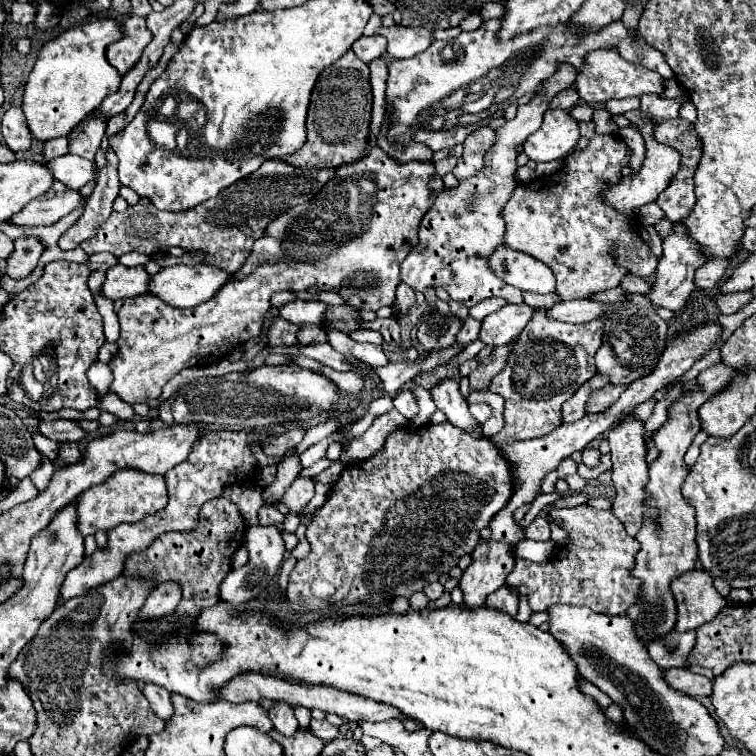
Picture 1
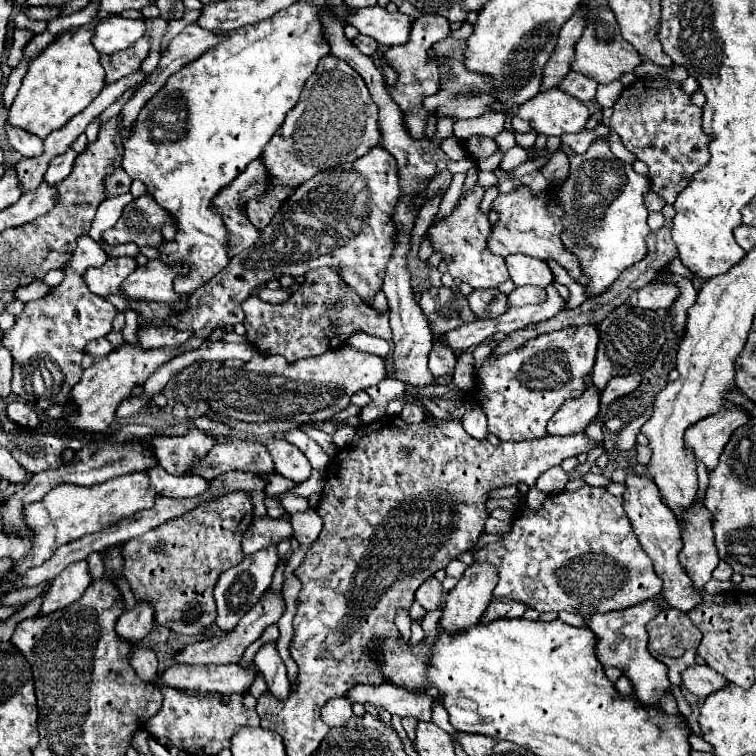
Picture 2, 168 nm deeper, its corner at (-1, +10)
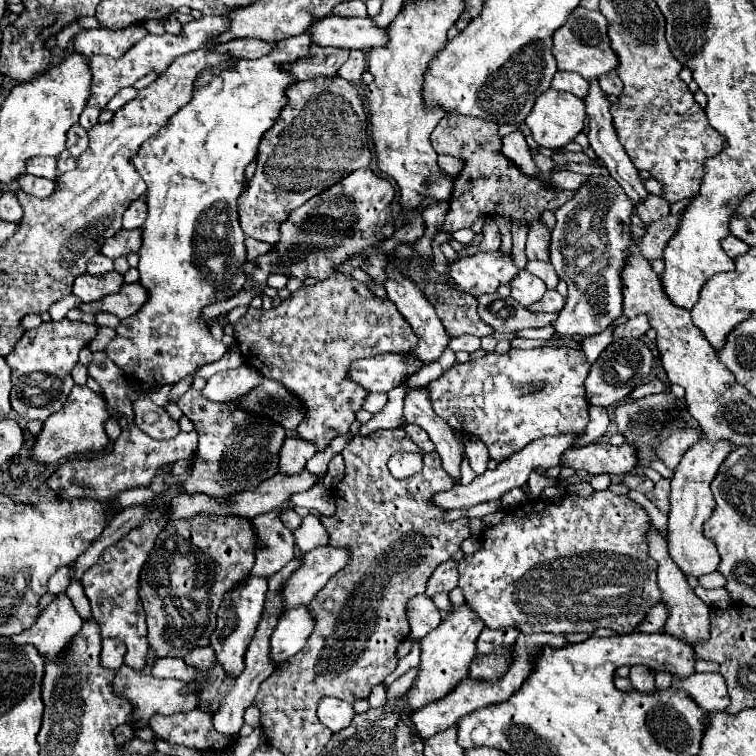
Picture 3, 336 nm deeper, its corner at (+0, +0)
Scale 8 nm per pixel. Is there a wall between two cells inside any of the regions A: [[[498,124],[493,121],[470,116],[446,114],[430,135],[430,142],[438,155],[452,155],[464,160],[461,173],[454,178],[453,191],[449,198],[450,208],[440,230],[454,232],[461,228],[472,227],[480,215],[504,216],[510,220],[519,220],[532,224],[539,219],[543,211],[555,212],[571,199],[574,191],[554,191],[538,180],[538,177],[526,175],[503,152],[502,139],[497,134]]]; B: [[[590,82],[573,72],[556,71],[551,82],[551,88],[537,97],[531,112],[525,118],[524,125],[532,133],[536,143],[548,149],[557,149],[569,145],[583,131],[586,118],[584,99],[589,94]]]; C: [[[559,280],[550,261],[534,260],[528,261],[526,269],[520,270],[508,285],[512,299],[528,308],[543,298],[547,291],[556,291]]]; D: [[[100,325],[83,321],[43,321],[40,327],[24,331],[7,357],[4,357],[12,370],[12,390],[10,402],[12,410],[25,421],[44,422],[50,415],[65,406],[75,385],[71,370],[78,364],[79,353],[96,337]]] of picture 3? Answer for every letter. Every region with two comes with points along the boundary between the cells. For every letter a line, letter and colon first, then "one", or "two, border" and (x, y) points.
A: one
B: two, border (551, 88), (571, 92), (583, 100)
C: two, border (526, 267), (545, 283), (548, 290)
D: one

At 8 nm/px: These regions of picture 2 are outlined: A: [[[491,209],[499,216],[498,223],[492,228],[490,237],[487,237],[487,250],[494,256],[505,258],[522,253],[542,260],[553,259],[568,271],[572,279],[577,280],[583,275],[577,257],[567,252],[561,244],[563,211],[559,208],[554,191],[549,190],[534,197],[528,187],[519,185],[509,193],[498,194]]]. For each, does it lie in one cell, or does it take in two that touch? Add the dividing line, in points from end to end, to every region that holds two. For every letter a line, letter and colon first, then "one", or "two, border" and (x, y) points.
A: one

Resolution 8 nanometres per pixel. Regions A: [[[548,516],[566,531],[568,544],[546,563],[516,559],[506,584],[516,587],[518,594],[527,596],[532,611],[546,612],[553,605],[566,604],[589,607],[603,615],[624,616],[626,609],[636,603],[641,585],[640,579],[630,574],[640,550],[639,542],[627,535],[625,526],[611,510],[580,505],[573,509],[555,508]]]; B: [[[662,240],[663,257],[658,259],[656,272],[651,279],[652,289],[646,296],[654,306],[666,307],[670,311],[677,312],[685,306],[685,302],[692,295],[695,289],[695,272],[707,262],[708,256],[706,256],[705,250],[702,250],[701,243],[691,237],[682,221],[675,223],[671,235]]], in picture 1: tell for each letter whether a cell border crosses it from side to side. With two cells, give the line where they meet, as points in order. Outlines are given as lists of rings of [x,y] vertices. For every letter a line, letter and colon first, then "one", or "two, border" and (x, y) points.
A: one
B: one

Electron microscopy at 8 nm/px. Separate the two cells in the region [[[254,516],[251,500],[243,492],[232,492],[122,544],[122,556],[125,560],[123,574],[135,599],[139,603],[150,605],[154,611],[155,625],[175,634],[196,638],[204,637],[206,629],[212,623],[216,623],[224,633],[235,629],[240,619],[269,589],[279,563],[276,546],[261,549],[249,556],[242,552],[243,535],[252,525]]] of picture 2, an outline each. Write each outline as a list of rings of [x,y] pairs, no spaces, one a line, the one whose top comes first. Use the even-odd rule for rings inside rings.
[[[232,492],[122,544],[122,556],[125,560],[123,574],[135,599],[139,603],[150,605],[154,611],[155,625],[183,636],[204,637],[206,629],[215,623],[217,616],[213,589],[222,573],[241,564],[247,558],[242,552],[242,539],[252,525],[254,516],[251,500],[243,492]]]
[[[276,546],[261,549],[247,556],[241,564],[228,569],[219,577],[213,589],[214,600],[217,605],[217,616],[215,623],[224,633],[229,633],[238,625],[240,619],[254,607],[255,603],[269,589],[274,576],[274,570],[278,566],[278,551]]]

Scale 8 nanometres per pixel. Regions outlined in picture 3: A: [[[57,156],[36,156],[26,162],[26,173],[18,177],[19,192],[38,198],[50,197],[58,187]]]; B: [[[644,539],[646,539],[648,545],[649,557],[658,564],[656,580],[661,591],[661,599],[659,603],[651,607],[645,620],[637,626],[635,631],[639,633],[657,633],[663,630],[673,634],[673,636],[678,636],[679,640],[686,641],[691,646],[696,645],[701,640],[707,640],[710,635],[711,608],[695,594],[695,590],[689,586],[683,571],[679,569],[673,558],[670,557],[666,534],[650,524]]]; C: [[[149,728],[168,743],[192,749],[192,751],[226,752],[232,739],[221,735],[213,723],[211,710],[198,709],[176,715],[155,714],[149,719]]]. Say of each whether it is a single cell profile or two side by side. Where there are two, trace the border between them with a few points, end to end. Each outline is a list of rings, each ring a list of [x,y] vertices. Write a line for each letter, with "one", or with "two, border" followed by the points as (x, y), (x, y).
A: two, border (26, 173), (29, 172), (45, 178), (57, 178)
B: two, border (660, 602), (667, 609), (666, 621), (662, 629)
C: one

